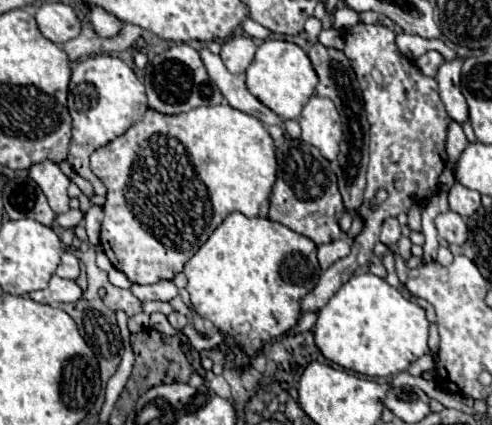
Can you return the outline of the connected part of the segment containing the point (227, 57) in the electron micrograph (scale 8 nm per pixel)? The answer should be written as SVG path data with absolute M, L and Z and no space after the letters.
M233 33L229 39L223 41L221 59L223 59L225 67L231 73L241 75L241 73L245 73L245 69L253 61L255 51L257 51L257 45L255 45L255 41L249 35L245 35L245 33Z

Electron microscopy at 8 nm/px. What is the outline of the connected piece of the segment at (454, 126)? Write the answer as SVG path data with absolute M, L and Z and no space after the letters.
M449 121L447 127L447 155L449 161L455 163L459 159L459 153L463 151L463 145L467 145L467 137L457 121Z

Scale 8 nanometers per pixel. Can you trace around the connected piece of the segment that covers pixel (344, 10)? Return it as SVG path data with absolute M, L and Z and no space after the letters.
M341 7L333 13L333 21L335 21L335 27L339 31L345 31L345 29L349 29L351 25L355 25L359 21L359 15L349 7Z

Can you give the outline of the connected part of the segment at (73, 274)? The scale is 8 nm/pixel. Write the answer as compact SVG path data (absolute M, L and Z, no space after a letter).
M65 251L61 255L61 263L57 267L57 275L63 277L63 279L77 279L79 277L79 259L73 253Z

